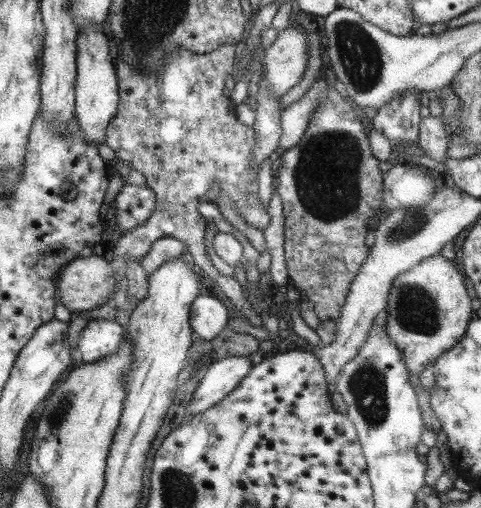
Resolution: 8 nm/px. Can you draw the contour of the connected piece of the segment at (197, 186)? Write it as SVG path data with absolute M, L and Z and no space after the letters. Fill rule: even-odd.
M232 44L220 46L207 54L196 55L181 47L172 49L168 55L163 57L163 62L152 72L136 72L130 70L130 64L121 62L118 56L114 56L113 65L117 76L118 104L116 115L106 128L105 144L108 145L114 157L122 160L130 168L140 172L145 178L145 185L152 189L156 196L156 206L152 215L144 224L123 232L114 244L112 267L116 286L118 286L118 275L116 270L124 272L126 264L130 261L140 262L148 252L152 242L164 236L176 238L187 247L187 252L194 259L194 266L198 266L206 276L216 281L216 286L224 293L228 300L232 301L240 314L253 326L260 326L261 320L253 311L250 303L242 295L240 285L232 276L221 274L211 265L211 261L205 255L203 244L203 233L206 220L198 211L200 202L203 201L206 193L210 190L213 182L218 180L220 190L234 202L235 209L243 218L245 223L261 232L270 221L270 214L266 205L262 205L258 197L258 179L256 172L252 172L252 145L254 145L254 131L251 128L239 124L235 118L234 108L230 98L222 95L224 80L232 72L236 46Z

